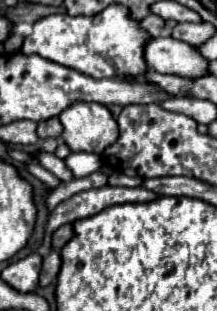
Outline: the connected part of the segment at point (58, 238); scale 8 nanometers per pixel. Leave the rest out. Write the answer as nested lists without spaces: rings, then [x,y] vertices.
[[[73,224],[61,226],[61,228],[55,232],[55,236],[53,236],[53,248],[59,252],[59,250],[71,240],[71,236],[73,236]]]

